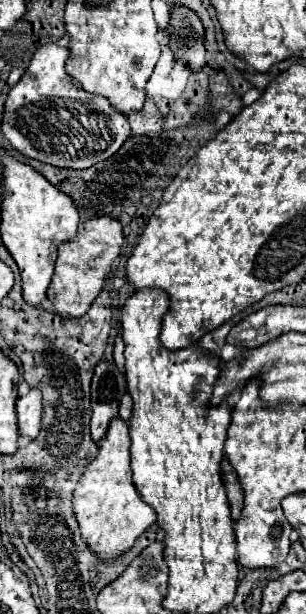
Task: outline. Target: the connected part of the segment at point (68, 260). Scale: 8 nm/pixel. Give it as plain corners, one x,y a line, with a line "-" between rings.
95,217
91,221
85,221
83,229
73,239
59,245
55,275
47,289
47,299
53,303
55,313
59,313
63,319
73,319
81,317
91,307
91,303
103,289
103,281
111,269
113,259
119,257
123,243
123,227
117,219

